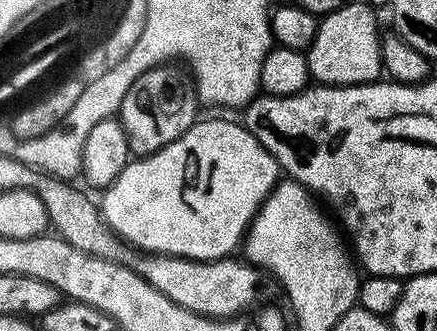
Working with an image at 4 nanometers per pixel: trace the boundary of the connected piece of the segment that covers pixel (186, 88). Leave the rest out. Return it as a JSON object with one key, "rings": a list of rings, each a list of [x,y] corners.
{"rings":[[[174,63],[158,65],[140,75],[140,79],[136,79],[132,87],[128,87],[128,95],[124,95],[116,117],[126,132],[131,154],[149,157],[168,143],[185,137],[187,131],[194,128],[199,120],[200,102],[193,76],[185,68],[177,69],[176,66]]]}

